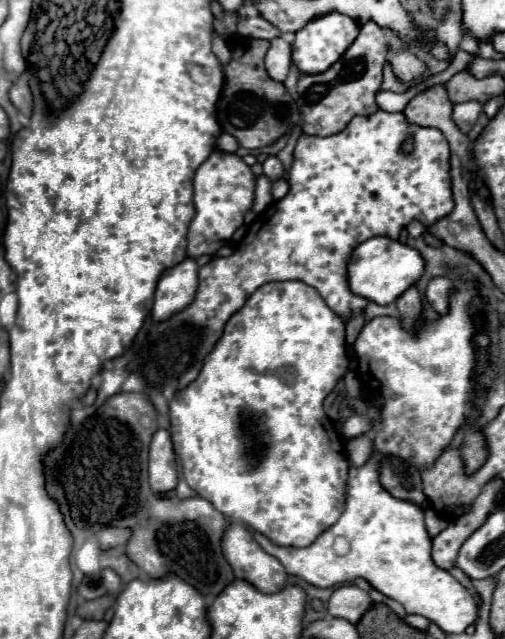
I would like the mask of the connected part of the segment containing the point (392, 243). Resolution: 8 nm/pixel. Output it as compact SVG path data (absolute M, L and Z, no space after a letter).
M371 237L365 243L361 243L351 259L349 259L349 285L351 291L375 301L379 305L389 305L393 303L405 289L409 289L411 285L415 285L423 271L425 271L425 259L421 257L421 253L397 239L389 239L389 237Z

